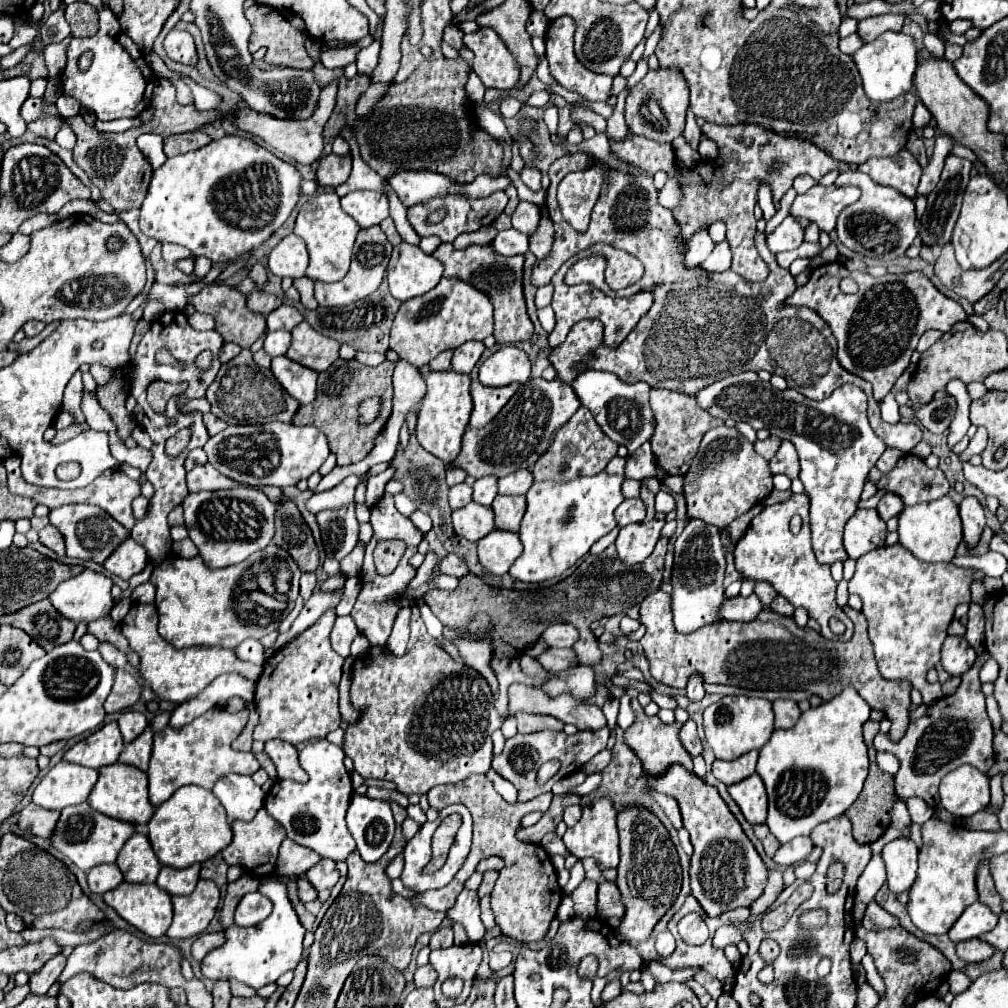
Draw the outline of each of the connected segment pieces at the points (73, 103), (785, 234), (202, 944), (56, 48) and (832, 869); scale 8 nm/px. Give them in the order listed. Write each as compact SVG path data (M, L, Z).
M61 94L56 101L56 107L62 118L69 118L79 114L81 106L76 99Z
M787 216L779 226L777 230L767 236L767 246L771 252L787 252L787 250L795 250L803 244L803 226L799 224L797 218L793 216Z
M215 932L215 934L201 934L201 936L193 942L193 948L191 948L193 958L201 962L201 960L211 952L211 950L219 948L219 944L221 944L221 946L225 944L225 934L223 934L223 932Z
M69 35L61 43L48 44L43 51L44 60L49 72L49 78L58 77L66 65L66 48L72 39Z
M833 862L829 866L829 872L827 872L827 892L829 894L835 894L843 882L843 874L845 874L845 866L839 864L839 862Z

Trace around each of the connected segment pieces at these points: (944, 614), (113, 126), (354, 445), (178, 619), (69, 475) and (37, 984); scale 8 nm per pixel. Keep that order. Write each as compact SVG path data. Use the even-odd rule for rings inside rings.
M901 544L889 546L889 548L877 548L871 550L869 554L863 554L857 560L857 570L855 576L849 582L849 594L857 594L863 600L863 614L869 622L869 638L875 646L875 658L879 664L879 670L883 678L887 680L909 680L913 688L917 688L923 696L923 704L933 704L933 700L939 700L941 694L941 684L929 684L925 680L925 674L939 662L939 652L943 646L943 640L947 636L947 626L953 620L955 606L961 602L971 602L971 582L975 576L985 576L985 572L975 570L975 568L957 568L947 562L937 562L937 564L927 564L919 562L907 548Z
M119 118L113 122L95 122L95 128L101 132L125 132L129 128L139 126L139 118Z
M337 360L333 366L329 366L325 372L319 374L317 380L317 398L307 404L299 406L293 424L313 424L317 426L329 440L331 452L337 456L337 466L349 466L359 460L363 460L375 446L375 438L383 432L391 408L393 408L393 386L391 386L391 374L393 374L393 362L385 360L383 364L371 368L363 366L357 360ZM369 396L381 396L381 424L371 424L371 426L359 426L357 424L357 408L359 402L369 398Z
M271 544L263 552L259 552L257 556L251 556L249 560L245 560L241 564L235 564L235 566L229 566L229 568L219 568L219 570L207 568L199 556L195 556L195 558L179 558L179 556L173 556L171 554L165 562L161 562L161 564L155 566L151 574L151 582L157 588L155 604L157 604L157 612L159 612L159 634L169 644L175 644L177 648L187 648L187 646L223 646L223 648L237 648L245 638L259 638L259 634L265 636L267 630L275 630L275 622L273 622L271 628L269 626L247 626L247 622L239 622L239 616L235 612L235 608L233 608L233 592L237 588L237 582L241 580L241 576L245 574L245 570L255 562L255 558L261 560L263 556L279 556L279 558L283 558L289 564L289 570L293 572L293 578L291 578L291 594L287 594L287 604L293 606L293 600L299 596L299 576L301 576L301 570L275 544Z
M69 462L69 464L63 464L63 466L59 466L57 468L57 476L61 478L61 480L73 480L73 478L77 478L79 476L79 472L81 472L81 466L75 462Z
M63 954L51 958L39 972L31 974L29 978L29 986L31 986L31 992L37 992L37 994L47 994L47 990L53 986L53 982L59 978L59 974L63 972L67 964L67 958Z

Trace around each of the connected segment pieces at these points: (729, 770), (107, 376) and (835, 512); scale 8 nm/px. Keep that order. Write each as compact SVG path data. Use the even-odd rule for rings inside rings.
M751 750L747 754L743 754L741 758L735 760L715 760L711 766L711 772L717 780L721 780L723 784L731 786L735 782L741 782L743 778L751 776L755 772L755 764L757 764L757 752Z
M93 364L93 366L89 368L89 372L91 372L91 376L95 378L95 382L97 382L99 386L105 386L105 384L113 378L113 372L107 370L107 368L103 368L103 366L99 366L99 364Z
M743 372L703 388L697 394L697 402L715 418L743 420L755 430L765 428L795 444L801 458L799 480L811 504L811 540L817 562L829 566L845 562L847 554L841 540L843 526L847 518L855 514L865 478L885 450L883 440L869 426L865 392L853 384L845 384L827 400L815 402L791 388L785 392L775 390L769 382L761 382L755 372Z

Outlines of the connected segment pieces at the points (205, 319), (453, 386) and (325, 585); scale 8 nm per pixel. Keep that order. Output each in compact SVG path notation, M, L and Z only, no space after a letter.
M193 312L189 316L189 324L195 328L195 330L211 330L215 326L215 322L207 316L207 314L199 314L199 312Z
M453 370L429 372L427 376L427 396L423 398L423 404L419 404L417 440L427 452L437 456L445 464L453 462L461 450L461 436L469 424L473 410L473 401L469 396L471 382L472 379L467 374L457 374Z
M331 576L325 582L321 582L321 590L323 592L335 592L335 590L341 590L343 586L345 586L345 578L343 576Z

